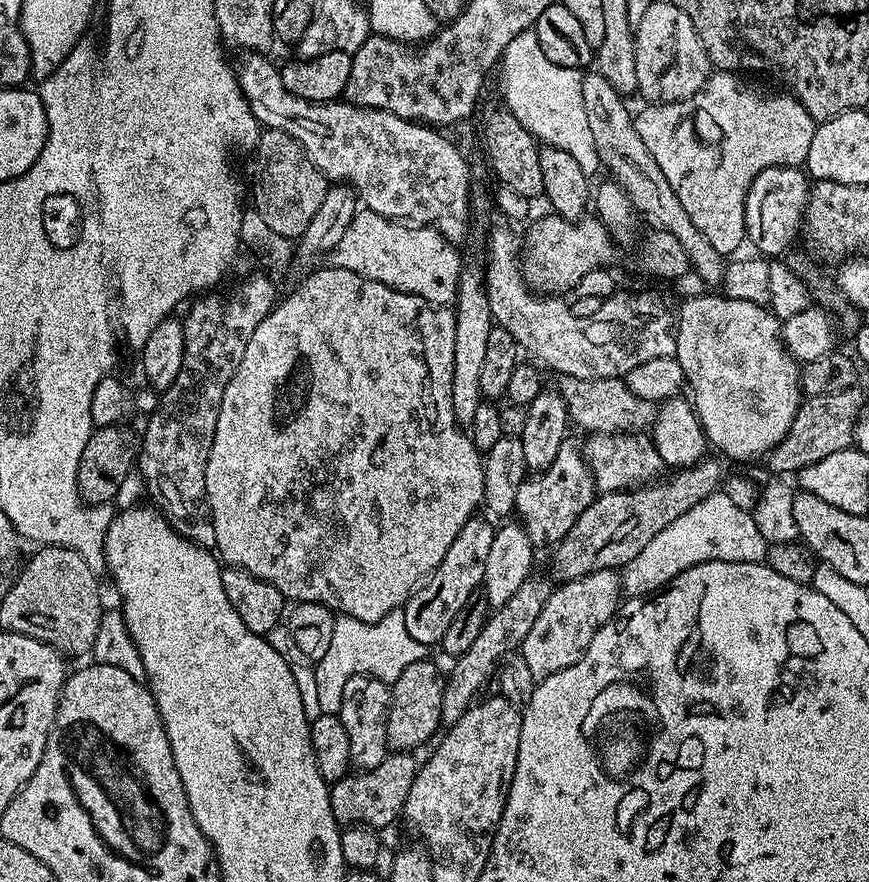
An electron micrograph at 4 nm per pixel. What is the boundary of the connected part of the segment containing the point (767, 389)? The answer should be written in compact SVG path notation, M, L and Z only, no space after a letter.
M703 294L701 296L689 296L683 301L684 305L680 308L680 316L675 317L674 327L676 329L676 361L682 366L684 378L687 387L692 388L692 396L690 403L700 420L700 424L704 428L704 433L707 436L709 443L718 448L724 455L732 460L740 460L746 462L760 459L776 448L778 442L782 440L789 432L790 426L793 424L794 414L799 410L802 403L802 393L800 391L800 368L798 361L788 353L788 347L784 345L784 337L782 335L782 324L777 319L775 313L767 307L755 304L750 301L732 300L731 297L725 294L718 296L710 296Z

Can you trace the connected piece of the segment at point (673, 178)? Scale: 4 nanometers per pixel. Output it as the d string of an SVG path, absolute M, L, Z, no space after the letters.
M713 71L706 83L701 86L699 92L694 93L689 100L679 100L673 104L648 104L640 113L635 113L634 121L636 130L643 145L650 154L654 156L654 161L658 162L658 167L666 176L666 181L677 194L679 202L682 202L683 209L690 214L690 219L694 222L694 226L702 235L706 236L707 241L714 250L721 253L725 258L731 257L731 252L736 252L740 247L745 247L746 233L744 230L744 203L746 202L746 194L750 190L750 186L754 182L754 178L758 178L758 174L762 174L762 170L767 168L795 168L803 165L808 159L808 151L810 150L810 138L814 138L816 133L817 121L810 118L810 114L806 114L806 110L797 102L796 97L791 94L783 94L784 96L759 96L750 89L740 89L737 73Z

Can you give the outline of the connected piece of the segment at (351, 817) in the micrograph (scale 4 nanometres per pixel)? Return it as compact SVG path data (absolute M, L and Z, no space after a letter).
M408 750L389 751L388 757L379 766L353 771L330 788L330 806L337 824L367 824L369 828L385 830L395 820L401 819L406 806L406 794L414 786L418 767L413 753Z

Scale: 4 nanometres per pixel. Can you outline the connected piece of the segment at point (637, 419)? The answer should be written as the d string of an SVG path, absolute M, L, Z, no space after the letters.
M560 376L558 391L568 407L571 423L580 428L585 428L585 433L598 432L630 432L643 433L651 429L653 420L656 419L656 408L653 401L643 400L633 394L627 383L620 378L598 378L597 380L583 380Z

